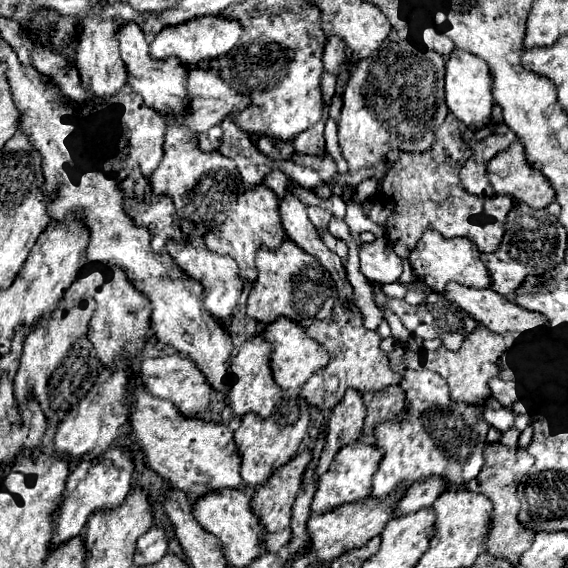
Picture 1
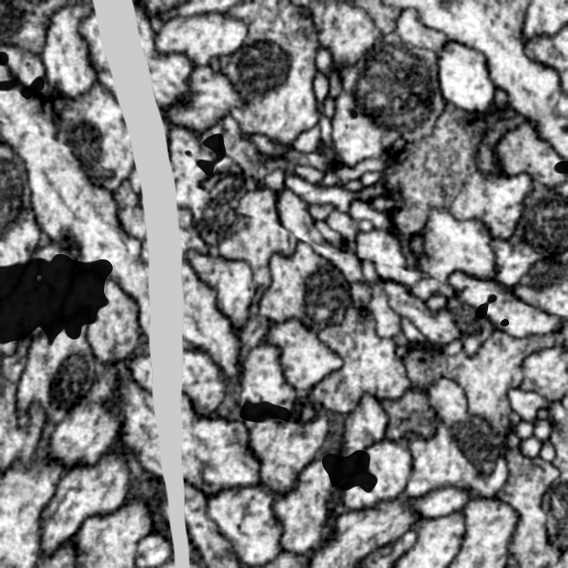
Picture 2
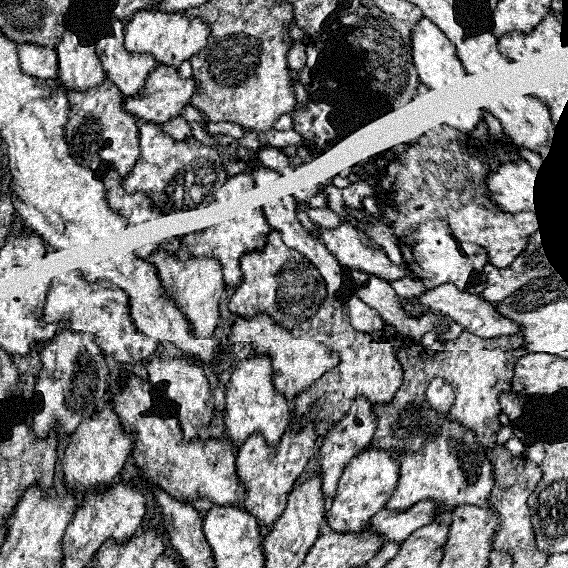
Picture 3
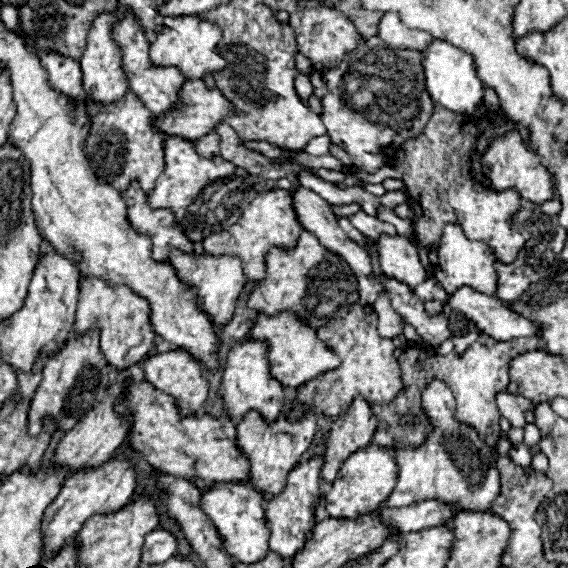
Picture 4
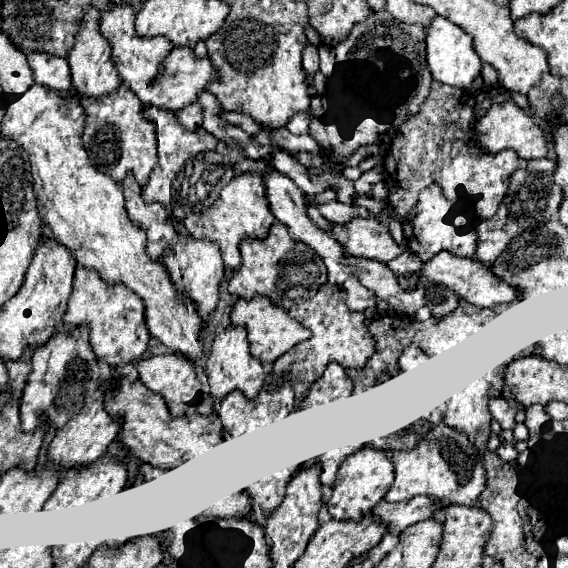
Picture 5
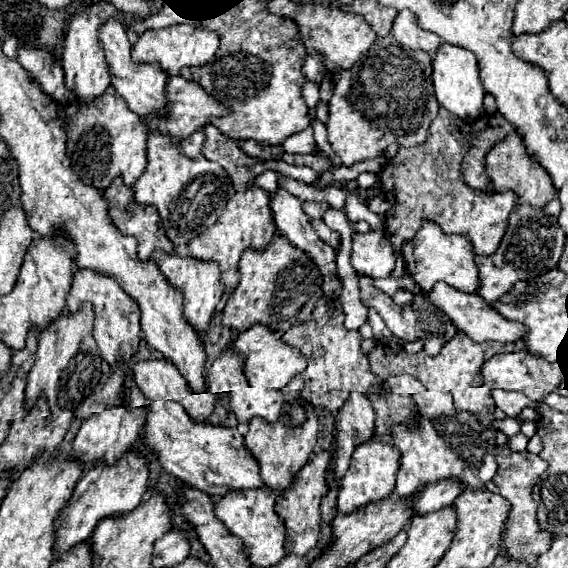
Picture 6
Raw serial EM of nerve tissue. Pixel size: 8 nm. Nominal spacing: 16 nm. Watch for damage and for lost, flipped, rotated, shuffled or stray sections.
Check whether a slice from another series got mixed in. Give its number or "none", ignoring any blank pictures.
none

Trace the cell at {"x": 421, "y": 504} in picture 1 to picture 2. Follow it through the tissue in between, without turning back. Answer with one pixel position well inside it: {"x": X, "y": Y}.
{"x": 446, "y": 501}

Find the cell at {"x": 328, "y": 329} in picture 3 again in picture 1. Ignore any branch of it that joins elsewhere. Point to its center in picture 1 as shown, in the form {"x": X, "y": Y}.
{"x": 356, "y": 360}

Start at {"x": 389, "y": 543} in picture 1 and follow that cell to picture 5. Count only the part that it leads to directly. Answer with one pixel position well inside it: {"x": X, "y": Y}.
{"x": 418, "y": 548}

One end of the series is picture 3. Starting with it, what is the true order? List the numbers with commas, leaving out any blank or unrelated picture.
3, 5, 4, 2, 6, 1

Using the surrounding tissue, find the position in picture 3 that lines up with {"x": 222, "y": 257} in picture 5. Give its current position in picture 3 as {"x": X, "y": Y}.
{"x": 223, "y": 273}

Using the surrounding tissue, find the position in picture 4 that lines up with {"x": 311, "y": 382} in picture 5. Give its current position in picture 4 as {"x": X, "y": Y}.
{"x": 333, "y": 416}

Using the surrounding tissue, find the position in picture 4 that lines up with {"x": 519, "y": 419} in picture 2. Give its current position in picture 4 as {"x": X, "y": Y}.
{"x": 508, "y": 423}

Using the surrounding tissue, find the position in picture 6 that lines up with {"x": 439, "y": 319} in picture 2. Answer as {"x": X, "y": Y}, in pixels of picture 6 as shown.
{"x": 404, "y": 315}

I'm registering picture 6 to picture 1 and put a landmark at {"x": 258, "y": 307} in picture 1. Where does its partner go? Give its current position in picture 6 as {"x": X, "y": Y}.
{"x": 234, "y": 313}

